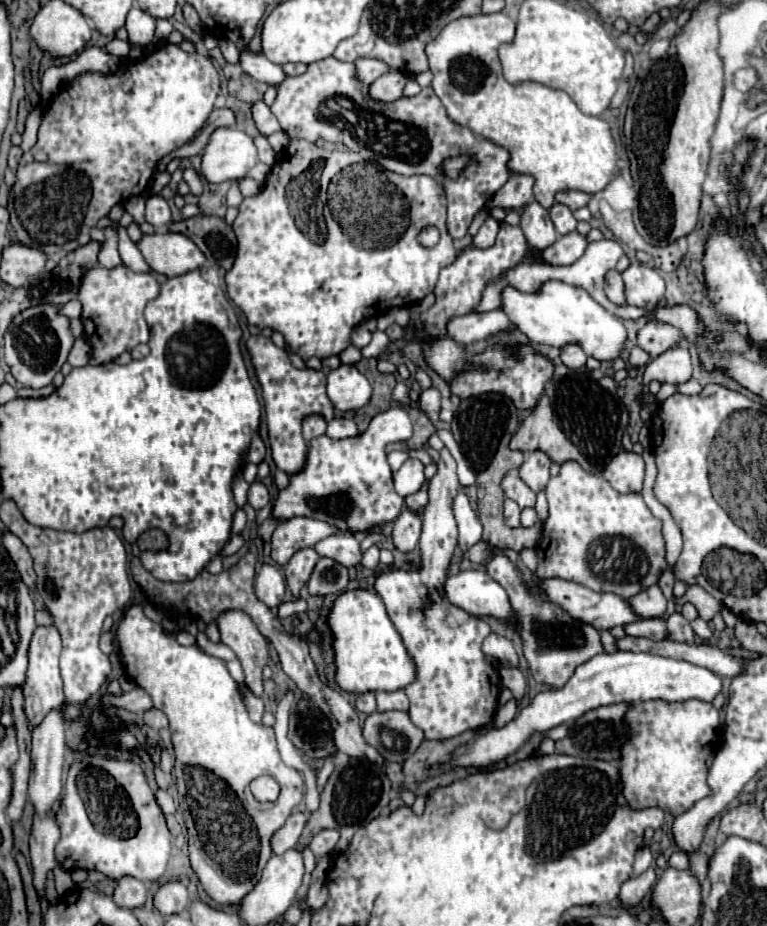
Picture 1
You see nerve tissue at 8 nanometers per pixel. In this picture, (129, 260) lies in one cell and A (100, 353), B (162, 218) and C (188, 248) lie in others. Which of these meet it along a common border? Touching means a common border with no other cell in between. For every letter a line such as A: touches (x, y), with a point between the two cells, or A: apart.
A: touches (134, 270)
B: apart
C: touches (143, 257)

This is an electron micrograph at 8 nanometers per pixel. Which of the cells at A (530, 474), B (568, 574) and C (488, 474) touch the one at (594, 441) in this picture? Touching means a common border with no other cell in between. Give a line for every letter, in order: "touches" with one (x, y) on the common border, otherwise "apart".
A: touches (542, 452)
B: touches (581, 467)
C: touches (511, 438)

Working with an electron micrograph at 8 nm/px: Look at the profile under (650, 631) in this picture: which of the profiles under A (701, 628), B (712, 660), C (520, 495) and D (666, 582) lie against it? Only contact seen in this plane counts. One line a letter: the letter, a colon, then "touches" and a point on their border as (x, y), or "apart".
A: apart
B: touches (646, 637)
C: apart
D: apart

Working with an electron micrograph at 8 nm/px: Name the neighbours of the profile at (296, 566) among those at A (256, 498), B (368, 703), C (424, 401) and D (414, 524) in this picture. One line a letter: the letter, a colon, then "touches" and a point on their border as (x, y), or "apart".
A: apart
B: apart
C: apart
D: apart

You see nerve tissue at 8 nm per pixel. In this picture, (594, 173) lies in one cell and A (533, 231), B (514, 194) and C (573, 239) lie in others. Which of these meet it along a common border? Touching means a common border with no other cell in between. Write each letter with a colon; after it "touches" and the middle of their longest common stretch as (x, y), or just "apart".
A: touches (540, 204)
B: touches (532, 176)
C: apart

